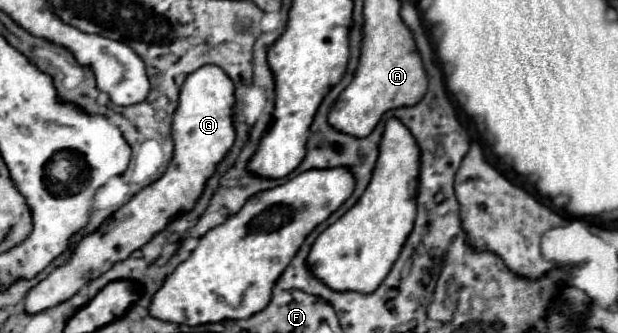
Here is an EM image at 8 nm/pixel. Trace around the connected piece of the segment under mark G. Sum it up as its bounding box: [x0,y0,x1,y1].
[25,66,235,314]

